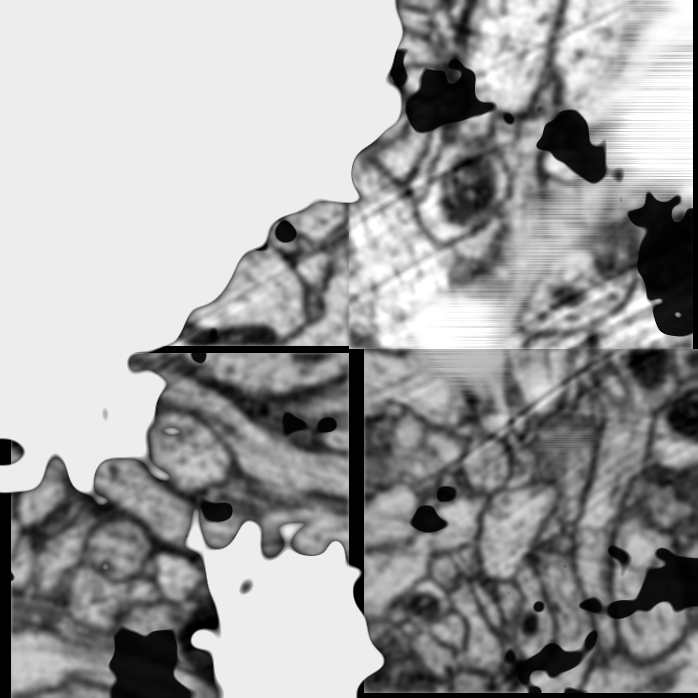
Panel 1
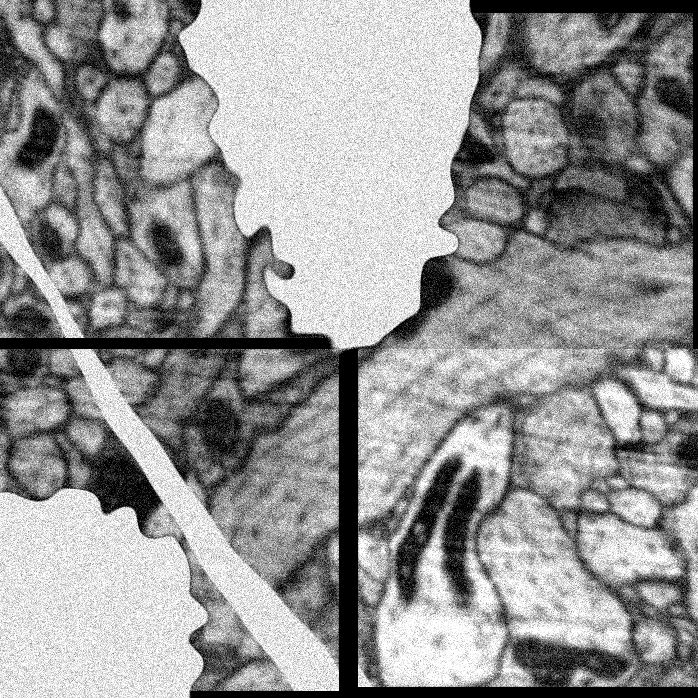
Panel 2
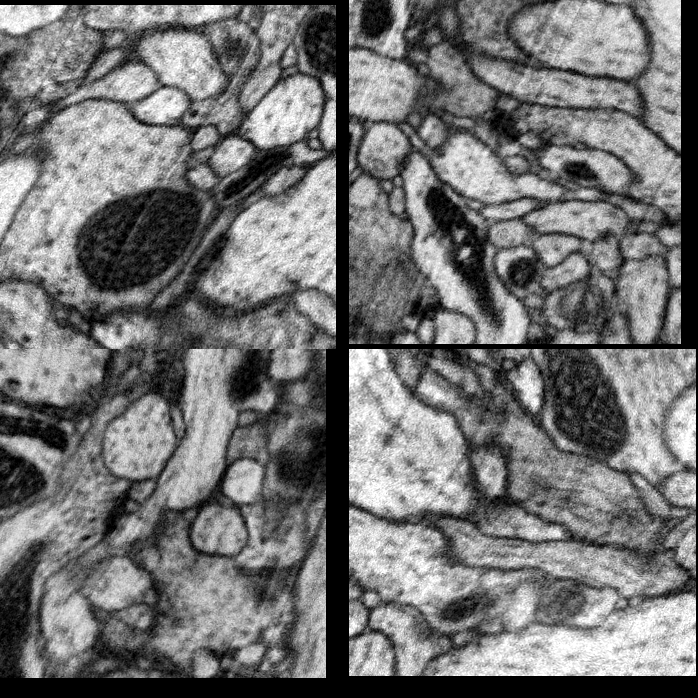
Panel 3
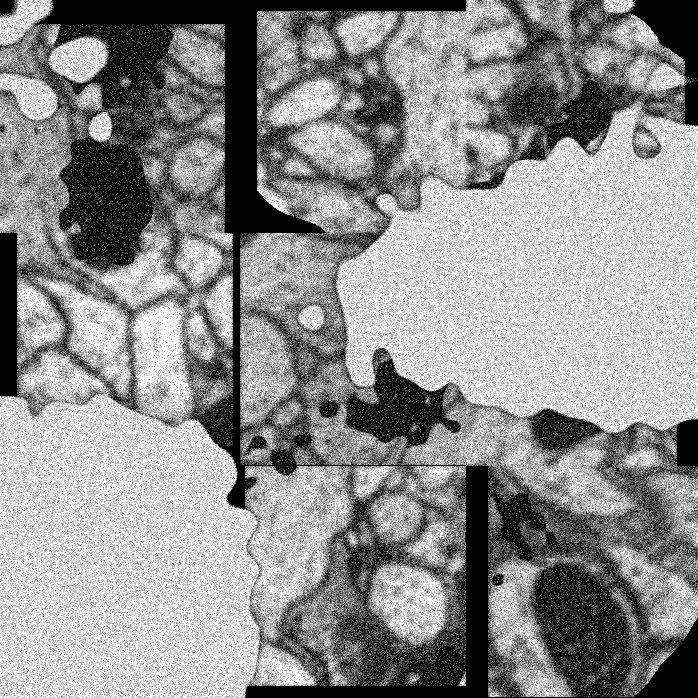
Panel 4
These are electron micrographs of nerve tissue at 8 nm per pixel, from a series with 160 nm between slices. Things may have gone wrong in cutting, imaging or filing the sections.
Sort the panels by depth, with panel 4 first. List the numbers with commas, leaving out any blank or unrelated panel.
4, 2, 1, 3

